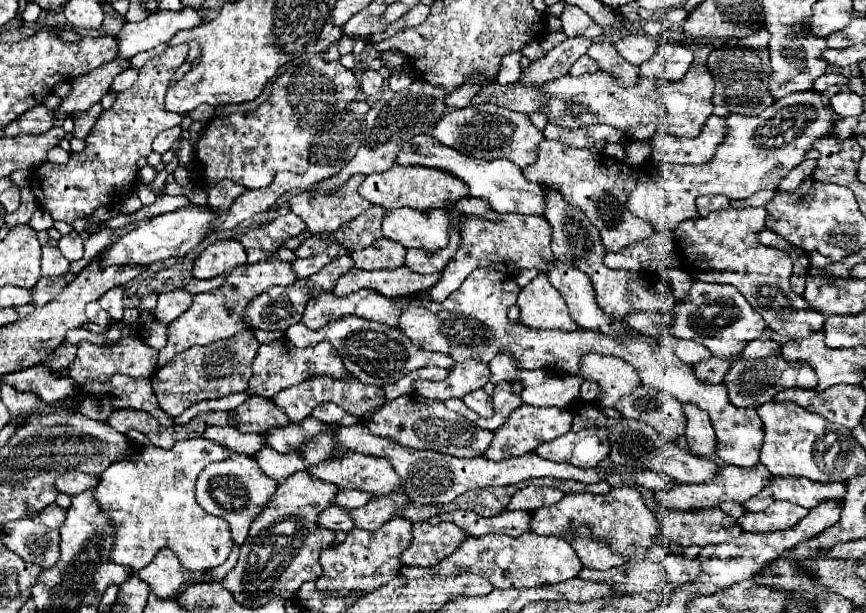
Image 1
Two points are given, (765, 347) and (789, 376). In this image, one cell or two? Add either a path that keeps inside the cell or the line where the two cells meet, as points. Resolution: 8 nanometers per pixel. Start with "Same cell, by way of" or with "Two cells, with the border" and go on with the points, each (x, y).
Two cells, with the border (739, 357), (743, 361), (750, 361), (763, 360), (764, 358), (770, 356), (778, 356), (778, 354), (780, 354)

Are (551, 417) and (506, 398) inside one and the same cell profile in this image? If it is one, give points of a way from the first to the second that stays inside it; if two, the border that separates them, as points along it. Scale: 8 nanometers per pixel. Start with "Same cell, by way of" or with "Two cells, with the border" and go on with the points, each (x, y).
Two cells, with the border (494, 432), (499, 427), (506, 425), (511, 413), (524, 404)

